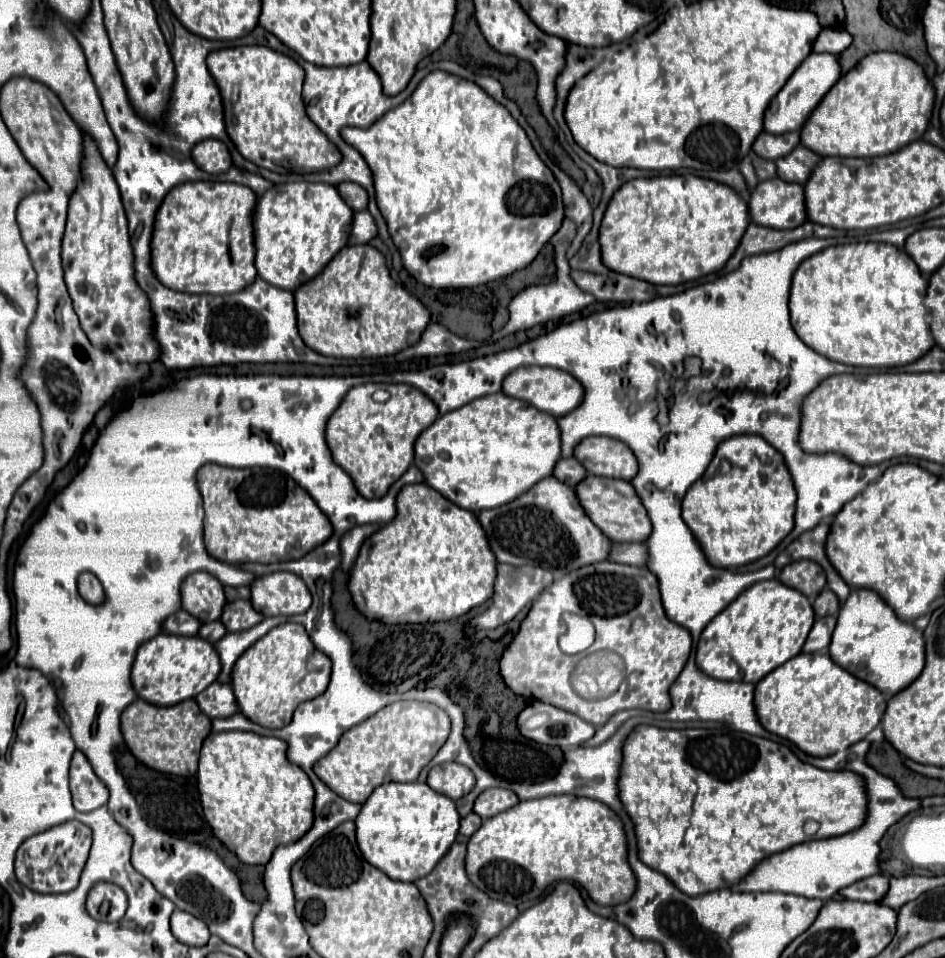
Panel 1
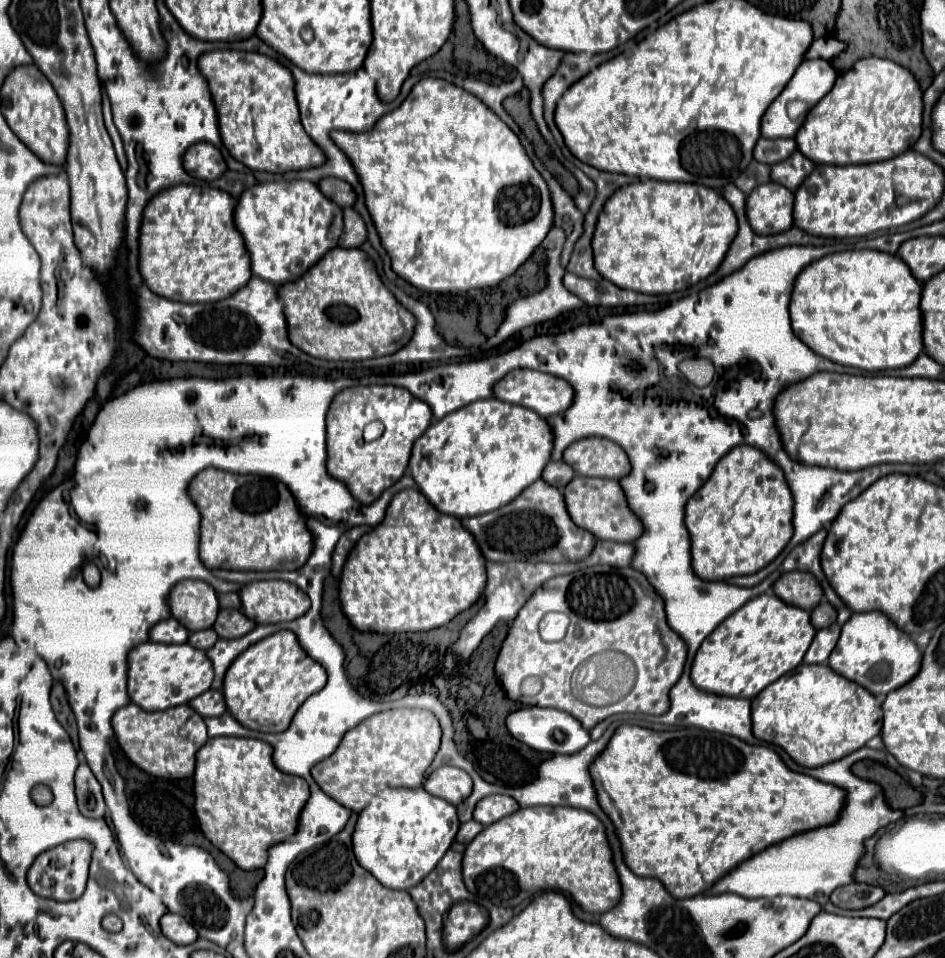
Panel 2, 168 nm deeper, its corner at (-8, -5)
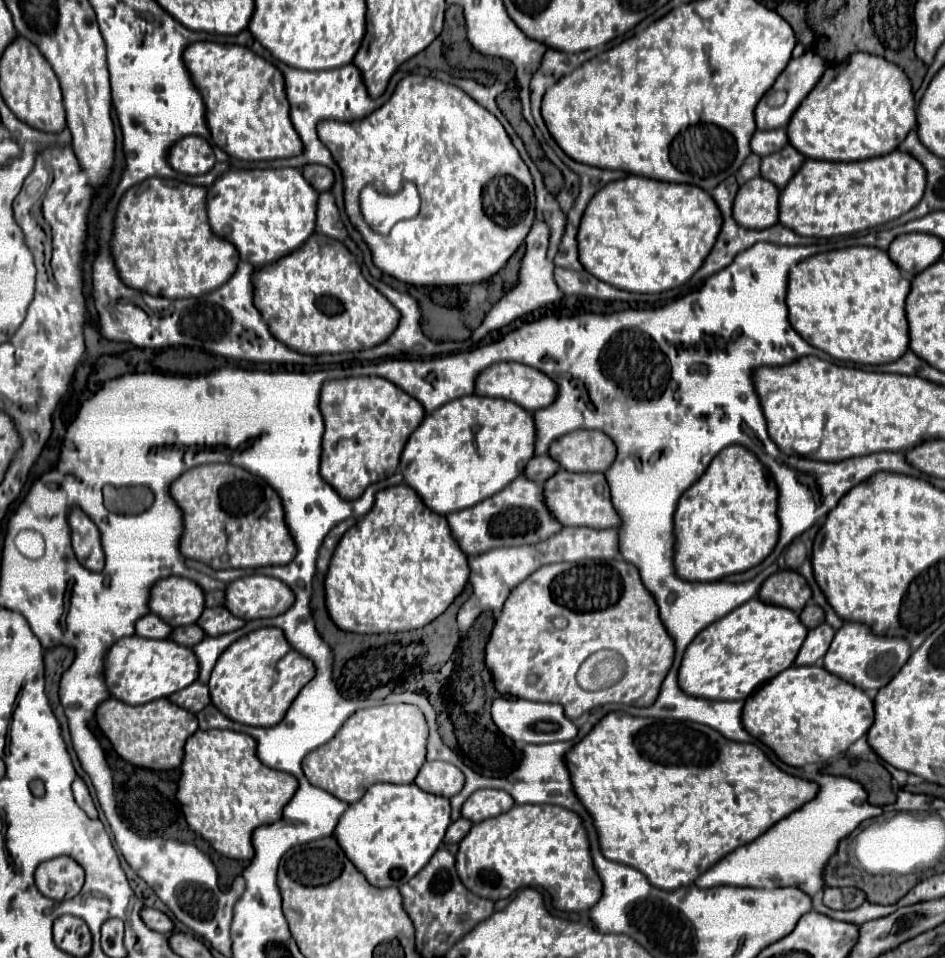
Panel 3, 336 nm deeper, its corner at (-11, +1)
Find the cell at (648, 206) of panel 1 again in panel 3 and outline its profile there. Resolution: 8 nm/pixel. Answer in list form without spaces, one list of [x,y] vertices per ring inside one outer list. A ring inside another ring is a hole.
[[[629,174],[602,187],[588,203],[578,231],[580,261],[596,279],[618,289],[662,293],[690,281],[720,229],[720,209],[704,189]]]

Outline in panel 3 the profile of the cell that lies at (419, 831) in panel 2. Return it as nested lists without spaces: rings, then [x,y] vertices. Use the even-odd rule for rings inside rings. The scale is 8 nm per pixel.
[[[376,783],[366,791],[358,803],[352,803],[346,813],[340,817],[336,825],[336,839],[344,849],[346,857],[364,873],[364,877],[376,887],[400,887],[410,881],[438,851],[450,819],[450,801],[446,797],[438,797],[422,791],[418,785],[394,785],[394,783]]]

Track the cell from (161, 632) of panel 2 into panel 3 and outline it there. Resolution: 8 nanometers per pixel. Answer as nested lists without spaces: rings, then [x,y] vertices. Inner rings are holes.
[[[148,613],[146,617],[142,617],[136,623],[136,635],[140,637],[148,637],[148,639],[166,639],[172,633],[172,627],[162,621],[158,615]]]

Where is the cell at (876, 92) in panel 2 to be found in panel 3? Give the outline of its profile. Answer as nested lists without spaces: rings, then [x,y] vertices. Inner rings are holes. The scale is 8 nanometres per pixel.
[[[852,53],[844,63],[836,65],[836,67],[830,67],[822,79],[818,81],[816,89],[812,89],[812,93],[802,101],[802,105],[798,107],[798,111],[792,115],[790,123],[788,123],[788,141],[790,145],[794,145],[804,157],[808,159],[824,159],[824,161],[862,161],[862,159],[872,159],[872,157],[880,157],[880,155],[886,155],[890,151],[894,151],[898,147],[900,141],[906,139],[906,133],[910,133],[912,129],[916,127],[916,101],[914,101],[914,93],[912,93],[912,85],[910,85],[910,79],[906,77],[906,73],[886,61],[884,57],[878,57],[878,55],[872,55],[872,53]]]

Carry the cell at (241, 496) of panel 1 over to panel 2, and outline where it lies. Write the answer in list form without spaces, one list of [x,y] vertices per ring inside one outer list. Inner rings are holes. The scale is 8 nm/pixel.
[[[203,469],[189,483],[189,497],[199,509],[199,559],[207,569],[229,571],[273,571],[273,569],[299,569],[307,563],[313,547],[313,537],[307,531],[305,519],[297,509],[297,503],[289,489],[269,477],[259,475],[235,475],[221,469]]]

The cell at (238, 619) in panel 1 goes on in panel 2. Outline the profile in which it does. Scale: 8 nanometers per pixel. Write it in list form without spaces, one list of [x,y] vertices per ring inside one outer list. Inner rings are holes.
[[[223,609],[223,611],[219,611],[215,625],[217,627],[213,627],[213,629],[217,629],[217,635],[221,639],[231,639],[231,637],[237,639],[237,637],[243,637],[243,635],[247,635],[255,627],[255,623],[251,623],[237,609]]]

